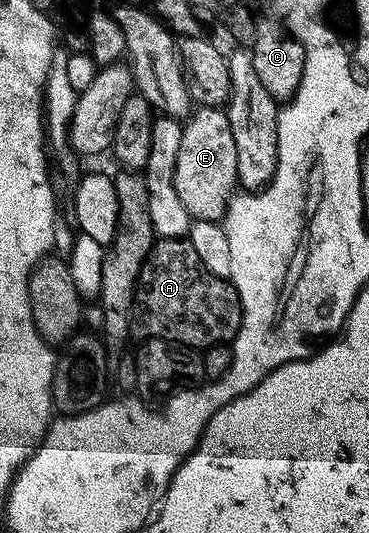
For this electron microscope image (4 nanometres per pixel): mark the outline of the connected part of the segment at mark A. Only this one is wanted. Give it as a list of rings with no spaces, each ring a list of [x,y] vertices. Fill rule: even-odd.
[[[158,237],[138,272],[132,333],[141,340],[162,338],[179,346],[206,348],[232,343],[240,327],[241,298],[233,283],[212,274],[184,237]]]

